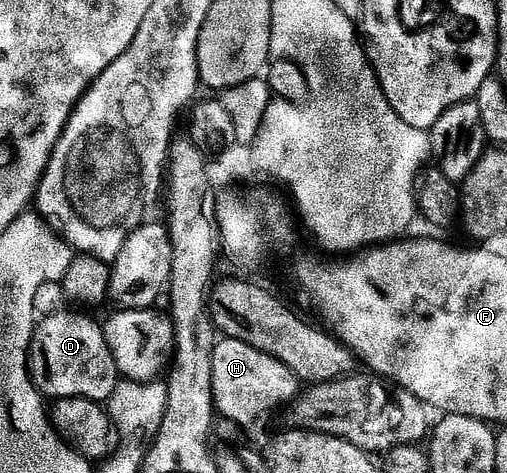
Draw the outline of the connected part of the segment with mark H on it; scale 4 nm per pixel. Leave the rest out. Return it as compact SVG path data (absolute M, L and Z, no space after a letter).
M221 337L212 352L209 353L208 371L211 376L210 386L216 386L212 394L218 394L215 404L222 404L221 415L229 421L233 416L242 416L238 412L240 402L254 402L258 396L264 402L274 402L281 407L286 398L293 399L298 392L298 380L290 373L287 366L274 357L256 349L254 346L234 338Z

